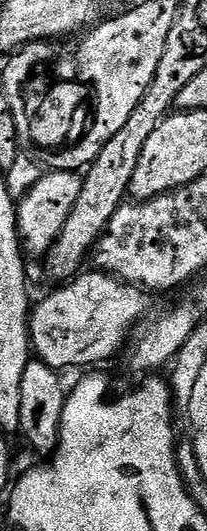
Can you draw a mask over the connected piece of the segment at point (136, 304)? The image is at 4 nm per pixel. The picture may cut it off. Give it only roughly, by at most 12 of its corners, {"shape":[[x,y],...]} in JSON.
{"shape":[[82,272],[30,314],[56,371],[97,365],[150,314],[142,288]]}

